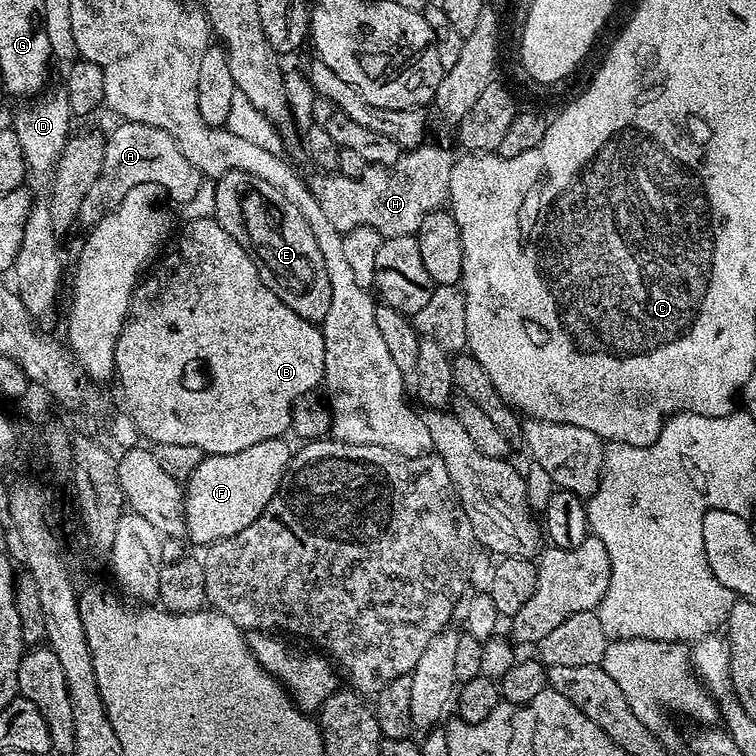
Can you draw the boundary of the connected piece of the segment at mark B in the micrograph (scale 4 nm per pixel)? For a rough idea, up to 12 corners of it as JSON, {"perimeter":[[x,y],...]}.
{"perimeter":[[213,217],[114,350],[145,441],[238,454],[324,382],[323,331]]}

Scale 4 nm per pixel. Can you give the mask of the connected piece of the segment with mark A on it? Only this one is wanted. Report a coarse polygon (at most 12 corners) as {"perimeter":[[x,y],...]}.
{"perimeter":[[117,123],[79,223],[97,224],[134,186],[184,205],[200,171],[158,126]]}

